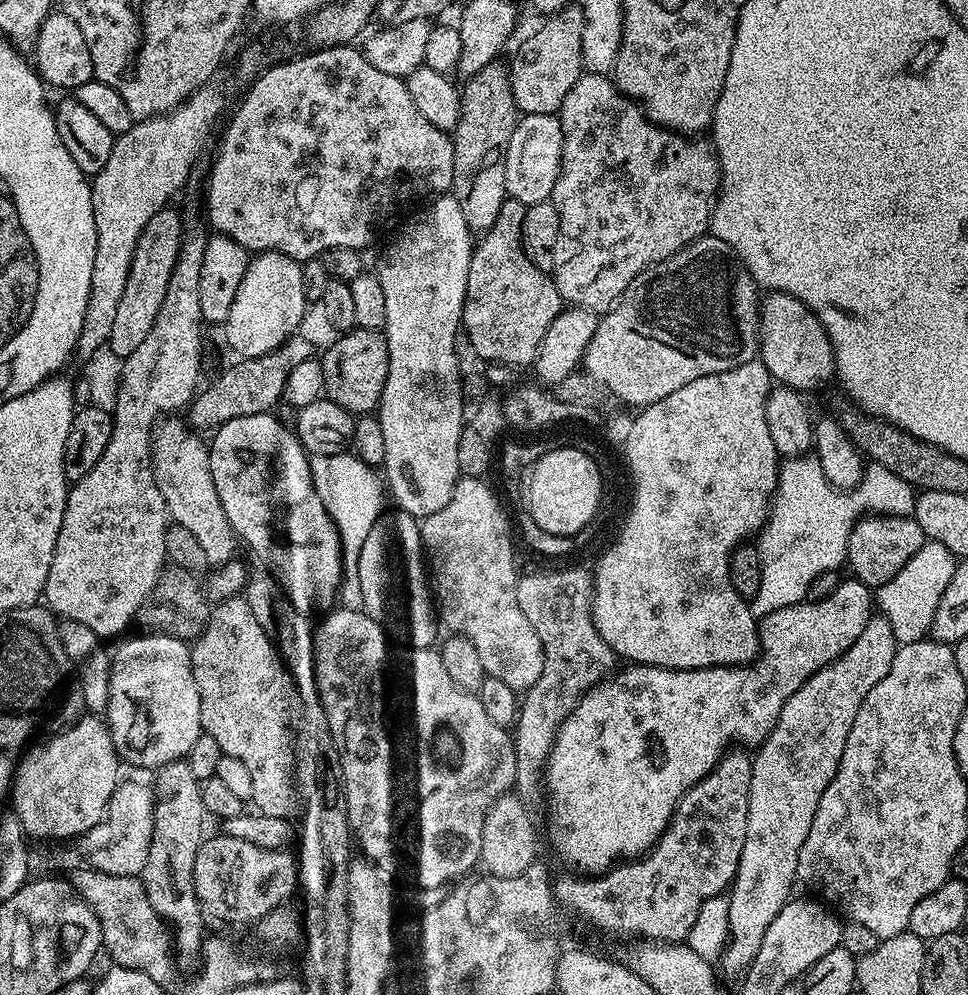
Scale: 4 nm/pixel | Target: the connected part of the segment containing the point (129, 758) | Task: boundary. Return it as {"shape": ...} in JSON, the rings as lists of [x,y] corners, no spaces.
{"shape":[[[168,634],[140,635],[144,636],[136,636],[133,640],[128,640],[125,644],[118,645],[116,652],[113,651],[111,653],[112,673],[110,674],[110,694],[108,695],[108,706],[106,709],[106,723],[108,725],[108,733],[111,734],[112,741],[116,747],[116,754],[125,765],[159,770],[166,767],[170,762],[185,759],[188,751],[194,746],[194,742],[198,742],[198,738],[202,735],[200,726],[200,691],[198,690],[198,682],[194,682],[192,654],[187,643],[184,645],[176,636],[164,636]]]}

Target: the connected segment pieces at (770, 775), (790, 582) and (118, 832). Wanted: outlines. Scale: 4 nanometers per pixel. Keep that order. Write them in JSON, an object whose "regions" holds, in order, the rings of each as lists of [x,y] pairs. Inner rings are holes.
{"regions":[[[[873,615],[866,630],[858,634],[858,642],[854,642],[854,646],[850,646],[834,662],[815,672],[788,699],[786,706],[782,706],[782,714],[776,720],[774,730],[764,739],[763,744],[755,749],[748,795],[746,842],[742,846],[742,858],[736,871],[736,879],[732,881],[726,896],[728,939],[724,951],[718,957],[718,968],[723,975],[725,972],[726,975],[737,978],[744,976],[758,954],[766,928],[793,895],[792,883],[795,885],[798,880],[796,871],[802,842],[806,842],[806,834],[810,834],[818,802],[838,770],[842,750],[846,750],[846,738],[850,738],[850,726],[854,726],[854,717],[858,714],[858,706],[862,706],[862,702],[866,702],[866,694],[870,694],[870,690],[874,690],[874,686],[878,686],[878,682],[886,678],[896,657],[897,647],[894,630],[890,630],[890,622],[886,622],[884,616]]],[[[815,455],[785,459],[780,466],[768,519],[758,533],[761,588],[750,600],[751,607],[763,608],[761,615],[765,617],[774,608],[790,606],[788,596],[802,596],[818,575],[845,567],[848,539],[857,520],[865,514],[911,517],[916,512],[917,499],[917,489],[878,463],[865,467],[855,488],[837,490],[828,483]]],[[[117,783],[104,811],[104,817],[78,840],[78,851],[91,867],[115,876],[140,876],[144,870],[146,834],[152,831],[154,792],[146,785]]]]}

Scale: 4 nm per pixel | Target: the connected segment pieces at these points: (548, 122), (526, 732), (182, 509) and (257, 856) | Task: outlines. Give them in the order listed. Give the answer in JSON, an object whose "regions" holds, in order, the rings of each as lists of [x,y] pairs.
{"regions":[[[[521,115],[510,138],[510,150],[506,150],[506,190],[509,197],[526,206],[551,200],[554,182],[558,182],[560,173],[563,145],[559,115]]],[[[560,568],[557,572],[532,572],[529,576],[521,575],[516,581],[519,609],[526,614],[527,621],[534,626],[535,633],[541,638],[545,662],[542,675],[534,686],[523,693],[520,701],[520,715],[514,725],[514,743],[516,746],[516,783],[515,791],[541,791],[542,769],[548,763],[548,755],[556,741],[556,731],[564,719],[570,715],[580,697],[588,692],[600,680],[612,675],[618,664],[614,649],[598,634],[592,621],[592,572],[584,568]]],[[[180,418],[161,419],[152,433],[152,473],[158,482],[158,490],[162,490],[162,498],[168,508],[169,517],[186,530],[190,530],[190,534],[194,534],[202,550],[206,550],[209,565],[221,566],[237,555],[238,537],[227,520],[223,502],[220,500],[220,492],[216,489],[216,479],[211,476],[209,445],[205,441],[203,444],[196,437],[199,435],[183,419],[180,419],[181,421],[176,419]]],[[[223,834],[205,839],[196,851],[194,858],[194,894],[200,903],[200,910],[205,917],[216,920],[229,920],[232,924],[246,924],[250,920],[258,922],[270,910],[287,905],[292,891],[298,888],[298,860],[291,851],[262,850],[262,846],[253,846],[250,842],[242,842],[242,838],[230,838]]]]}

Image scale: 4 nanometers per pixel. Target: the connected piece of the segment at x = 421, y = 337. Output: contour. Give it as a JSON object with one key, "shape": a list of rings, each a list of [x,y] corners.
{"shape":[[[442,194],[431,204],[430,210],[422,218],[408,223],[387,248],[386,254],[380,260],[378,275],[382,282],[382,294],[386,294],[386,322],[382,329],[388,353],[390,354],[390,370],[386,374],[386,386],[382,390],[382,398],[378,409],[378,419],[382,426],[382,434],[386,438],[386,458],[382,465],[383,475],[386,477],[386,486],[390,491],[391,499],[397,500],[399,511],[408,513],[415,518],[423,518],[442,510],[446,502],[454,494],[454,486],[460,480],[460,467],[458,466],[458,438],[466,426],[463,416],[464,386],[462,373],[460,374],[460,360],[456,357],[456,335],[462,332],[462,321],[464,318],[464,299],[466,298],[466,278],[470,274],[470,258],[474,247],[474,236],[466,226],[465,215],[458,204],[455,196]]]}

